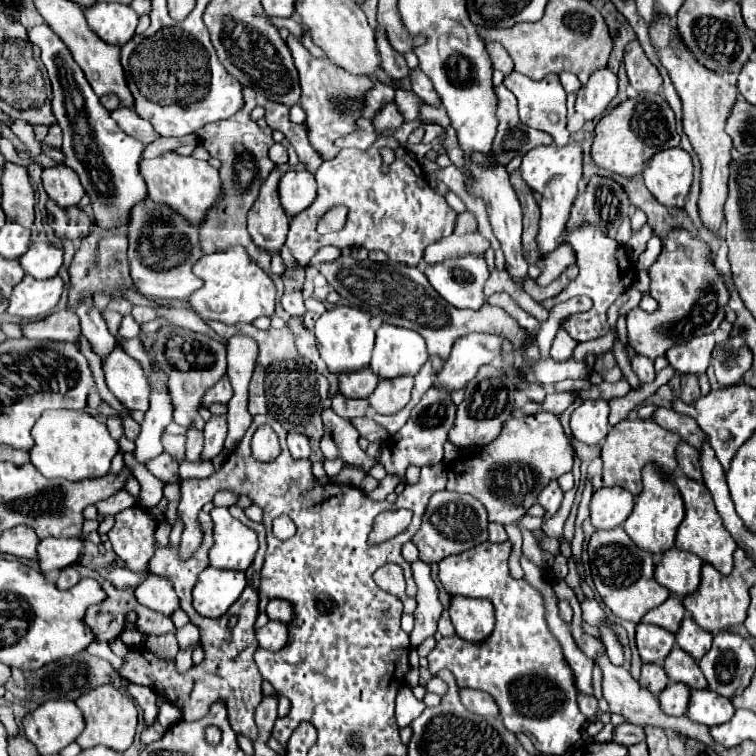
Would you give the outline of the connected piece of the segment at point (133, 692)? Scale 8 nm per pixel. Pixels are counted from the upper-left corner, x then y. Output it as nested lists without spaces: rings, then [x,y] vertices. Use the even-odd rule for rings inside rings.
[[[127,685],[129,695],[139,703],[139,707],[143,709],[143,717],[145,717],[145,725],[153,725],[157,719],[157,695],[155,691],[149,691],[149,687],[141,687],[141,685]]]

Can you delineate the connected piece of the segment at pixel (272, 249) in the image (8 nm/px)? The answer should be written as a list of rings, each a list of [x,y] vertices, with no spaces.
[[[279,171],[269,173],[265,183],[261,185],[257,201],[247,213],[247,227],[253,237],[253,243],[257,243],[257,247],[267,249],[271,255],[281,251],[289,229],[289,219],[277,195],[279,179]]]

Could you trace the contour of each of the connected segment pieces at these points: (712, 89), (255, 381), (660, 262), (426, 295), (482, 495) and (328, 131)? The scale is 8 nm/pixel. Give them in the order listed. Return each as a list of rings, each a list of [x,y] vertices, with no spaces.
[[[657,17],[653,19],[651,25],[651,41],[655,45],[655,49],[659,51],[661,63],[667,67],[671,81],[677,89],[677,95],[681,97],[683,103],[683,131],[689,137],[693,151],[699,157],[701,163],[701,193],[699,193],[699,215],[701,215],[701,223],[711,229],[713,233],[719,233],[721,225],[723,225],[723,205],[727,199],[727,177],[729,177],[729,161],[731,161],[731,147],[733,141],[731,137],[725,133],[725,121],[729,117],[729,111],[735,103],[737,97],[737,89],[727,83],[727,79],[723,79],[721,75],[713,73],[713,71],[705,71],[701,67],[701,63],[697,63],[693,59],[693,55],[689,55],[689,51],[685,51],[683,43],[681,47],[681,55],[675,55],[673,49],[669,47],[669,19],[667,17]]]
[[[207,321],[211,329],[215,329],[221,337],[229,339],[233,335],[249,335],[259,343],[259,357],[257,367],[249,385],[249,413],[251,415],[271,415],[275,417],[285,431],[297,431],[305,435],[307,439],[321,441],[323,437],[323,421],[321,411],[325,409],[325,401],[329,397],[329,383],[323,373],[315,369],[315,365],[309,359],[303,359],[297,353],[293,331],[289,327],[283,329],[257,329],[251,323],[241,325],[225,325],[219,321]]]
[[[673,229],[667,239],[663,239],[663,249],[659,259],[649,267],[651,277],[651,297],[657,299],[659,307],[651,315],[643,315],[641,309],[631,309],[627,313],[627,341],[637,353],[657,359],[669,351],[669,347],[683,343],[685,339],[701,337],[713,333],[719,323],[725,319],[725,305],[729,301],[729,293],[713,269],[707,265],[709,247],[693,239],[685,229]]]
[[[339,257],[333,263],[321,263],[321,275],[327,279],[327,283],[353,307],[365,309],[371,315],[381,317],[387,323],[415,329],[421,333],[427,341],[429,355],[439,355],[443,361],[449,357],[451,347],[455,339],[473,333],[473,331],[485,331],[485,333],[503,333],[511,343],[517,343],[517,321],[513,321],[505,311],[499,307],[493,307],[485,303],[481,309],[457,309],[449,305],[433,287],[429,287],[429,281],[425,279],[423,271],[419,267],[409,267],[403,263],[371,263],[357,261],[351,257]]]
[[[539,411],[535,415],[509,419],[501,435],[479,455],[465,455],[453,461],[447,469],[447,489],[473,495],[485,505],[489,521],[507,525],[525,515],[549,479],[569,473],[571,467],[573,447],[563,431],[563,425],[559,423],[557,415]]]
[[[289,37],[287,45],[291,49],[295,67],[299,71],[299,85],[301,85],[301,107],[307,113],[305,125],[309,133],[309,141],[317,151],[327,157],[327,155],[337,155],[337,147],[333,141],[337,137],[343,137],[345,133],[353,133],[359,127],[355,125],[357,119],[361,119],[361,111],[365,107],[365,93],[373,87],[373,81],[365,75],[349,75],[345,69],[329,63],[329,59],[317,59],[313,57],[297,37]]]

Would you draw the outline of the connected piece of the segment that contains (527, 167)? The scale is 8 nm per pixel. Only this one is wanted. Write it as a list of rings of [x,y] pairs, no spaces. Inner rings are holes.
[[[571,141],[565,147],[557,147],[557,145],[537,147],[523,157],[523,163],[519,167],[521,177],[535,195],[541,195],[541,201],[539,201],[541,219],[539,219],[539,233],[537,233],[537,249],[541,257],[549,255],[559,245],[559,237],[565,231],[565,223],[569,219],[569,211],[579,189],[581,165],[583,165],[581,145],[577,141]]]

